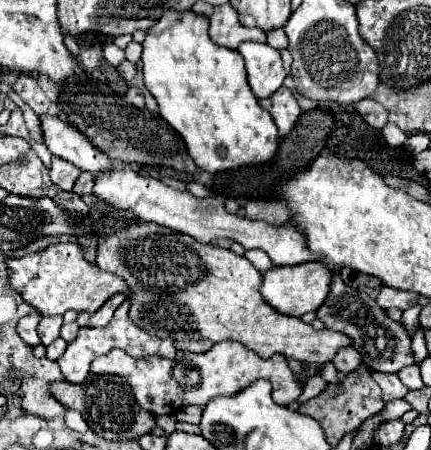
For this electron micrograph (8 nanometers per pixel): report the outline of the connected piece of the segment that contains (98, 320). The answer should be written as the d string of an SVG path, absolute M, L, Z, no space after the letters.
M121 293L121 295L113 295L113 299L107 299L107 303L105 303L99 311L95 311L89 321L79 321L79 325L81 325L81 327L105 327L105 325L113 319L115 309L117 309L123 301L125 301L125 295L123 295L123 293Z

